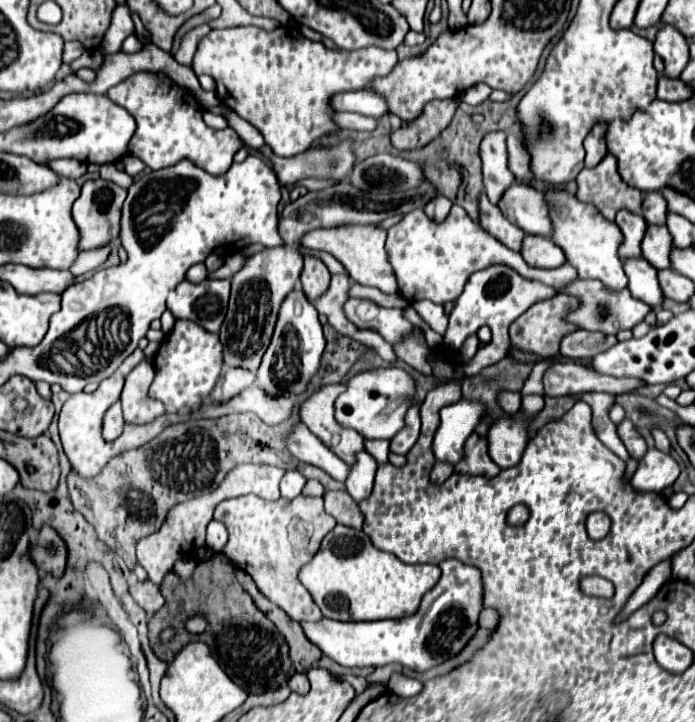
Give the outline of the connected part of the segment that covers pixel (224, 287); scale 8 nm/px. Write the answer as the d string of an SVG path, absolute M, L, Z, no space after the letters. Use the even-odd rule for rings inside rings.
M183 280L169 292L167 310L175 318L193 320L207 332L219 332L227 312L229 288L229 280L203 280L197 284Z

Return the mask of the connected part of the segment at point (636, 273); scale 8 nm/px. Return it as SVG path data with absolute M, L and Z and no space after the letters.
M639 258L639 260L625 260L625 274L629 278L629 290L635 298L643 300L645 304L651 304L651 308L663 308L663 292L659 286L659 278L657 278L657 270L651 268L651 264L647 264L647 260Z

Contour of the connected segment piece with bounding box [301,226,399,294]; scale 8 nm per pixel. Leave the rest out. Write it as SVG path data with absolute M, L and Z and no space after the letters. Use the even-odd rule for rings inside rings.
M339 226L339 228L319 228L311 230L301 238L301 246L313 248L313 250L325 250L333 254L347 270L347 274L363 284L363 286L375 286L385 294L397 294L397 280L395 272L391 270L391 264L387 260L385 250L385 236L387 232L377 226Z

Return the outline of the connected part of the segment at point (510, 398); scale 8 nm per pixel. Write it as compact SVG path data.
M503 392L501 394L501 406L509 416L517 414L521 408L521 394L519 392Z

